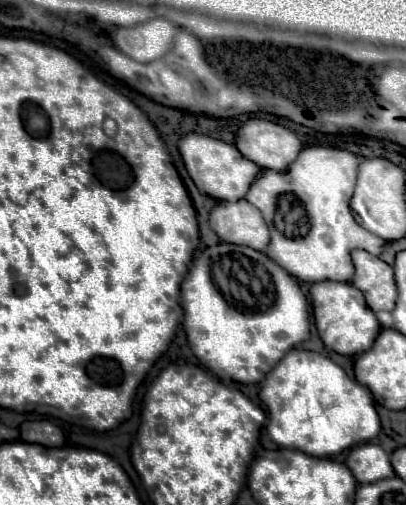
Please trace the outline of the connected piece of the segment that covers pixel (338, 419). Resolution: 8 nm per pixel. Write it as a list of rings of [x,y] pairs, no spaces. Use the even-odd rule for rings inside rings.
[[[291,350],[285,354],[265,376],[259,398],[269,416],[269,438],[283,448],[301,450],[309,456],[335,456],[359,442],[375,438],[381,430],[371,392],[349,378],[333,360],[317,352]]]

